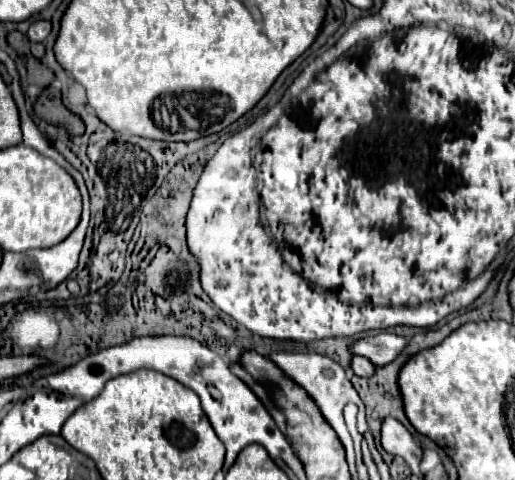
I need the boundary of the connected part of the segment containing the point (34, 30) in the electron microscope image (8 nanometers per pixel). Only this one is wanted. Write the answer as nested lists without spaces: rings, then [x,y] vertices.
[[[38,20],[38,22],[34,22],[34,24],[30,26],[28,38],[30,38],[32,42],[46,42],[46,38],[50,36],[50,32],[52,32],[52,24],[50,24],[48,20]]]

